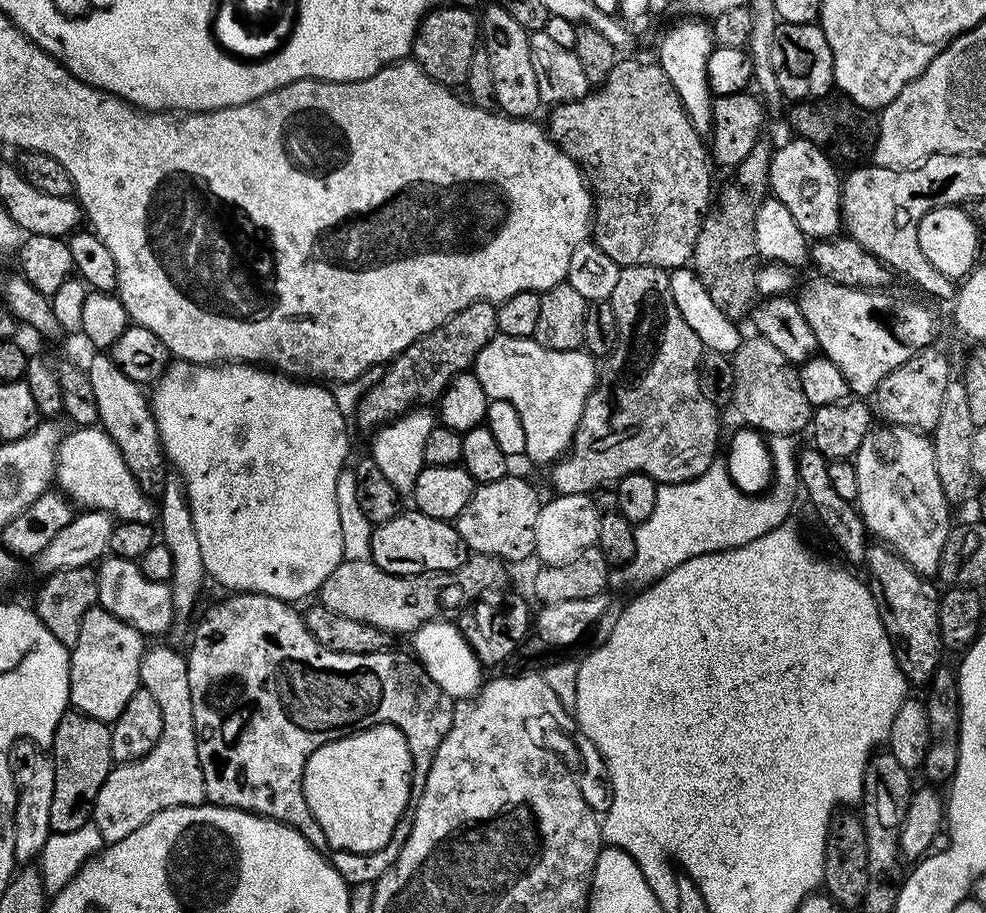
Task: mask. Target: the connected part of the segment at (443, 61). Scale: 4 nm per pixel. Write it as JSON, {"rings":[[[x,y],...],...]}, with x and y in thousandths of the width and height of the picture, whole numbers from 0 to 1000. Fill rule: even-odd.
{"rings":[[[439,9],[426,23],[418,43],[417,65],[426,71],[436,85],[455,94],[470,93],[475,85],[477,68],[485,55],[485,22],[471,9]]]}

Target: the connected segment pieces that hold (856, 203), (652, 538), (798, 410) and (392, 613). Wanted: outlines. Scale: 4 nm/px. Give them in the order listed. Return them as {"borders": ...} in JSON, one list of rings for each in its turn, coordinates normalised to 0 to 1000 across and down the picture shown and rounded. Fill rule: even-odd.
{"borders":[[[[945,171],[939,173],[936,180],[929,181],[928,184],[910,186],[879,183],[866,185],[860,194],[857,192],[854,197],[854,245],[857,251],[860,249],[859,257],[872,266],[881,281],[889,280],[895,288],[902,289],[907,297],[914,298],[919,306],[926,307],[935,319],[942,320],[945,324],[962,323],[965,325],[968,320],[967,308],[956,302],[951,296],[947,296],[947,291],[943,291],[939,278],[935,278],[935,269],[931,269],[931,256],[929,255],[933,246],[933,238],[938,237],[944,229],[941,223],[941,210],[945,210],[945,206],[957,206],[957,193],[953,193],[957,184],[949,184],[949,180],[945,180]]],[[[732,502],[726,503],[708,524],[692,529],[668,529],[664,539],[659,565],[643,581],[644,611],[618,628],[620,645],[633,646],[637,643],[643,648],[653,647],[700,611],[746,601],[779,585],[781,581],[794,577],[811,543],[809,537],[795,539],[795,543],[791,543],[791,530],[787,526],[770,547],[758,543],[741,524],[739,509]],[[768,548],[771,548],[770,556]]],[[[767,366],[764,369],[764,372],[756,371],[751,382],[741,391],[742,409],[745,412],[744,447],[751,450],[751,456],[755,459],[752,461],[758,468],[765,469],[772,475],[778,475],[780,479],[806,479],[807,473],[813,472],[814,469],[816,472],[824,464],[826,452],[826,446],[814,430],[808,400],[800,395],[789,380],[774,368]]],[[[372,612],[369,613],[346,613],[344,620],[331,633],[331,637],[327,637],[323,650],[324,660],[339,668],[341,675],[383,686],[392,693],[402,691],[418,694],[451,669],[446,657],[442,657],[442,662],[438,662],[438,657],[426,657],[426,653],[418,657],[418,640],[426,640],[426,630],[402,631],[398,627],[387,625]],[[410,648],[414,648],[414,653],[410,653]]]]}

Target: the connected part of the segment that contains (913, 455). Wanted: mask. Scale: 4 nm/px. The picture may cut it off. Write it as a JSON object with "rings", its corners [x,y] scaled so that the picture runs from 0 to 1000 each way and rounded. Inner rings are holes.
{"rings":[[[912,467],[885,468],[866,498],[868,506],[868,545],[866,552],[876,566],[876,575],[885,588],[894,587],[908,606],[933,631],[945,633],[952,628],[956,596],[962,583],[961,552],[963,544],[957,540],[957,530],[951,524],[947,488],[936,472]]]}

